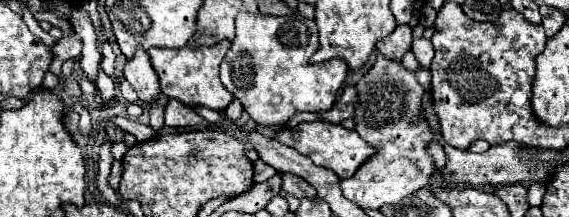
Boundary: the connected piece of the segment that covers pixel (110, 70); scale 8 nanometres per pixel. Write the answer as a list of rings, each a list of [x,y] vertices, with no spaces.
[[[101,25],[101,36],[103,38],[102,52],[104,54],[104,58],[102,61],[102,69],[113,81],[115,81],[116,80],[114,70],[115,54],[113,53],[113,50],[109,42],[107,42],[107,33],[105,32],[102,25]]]

